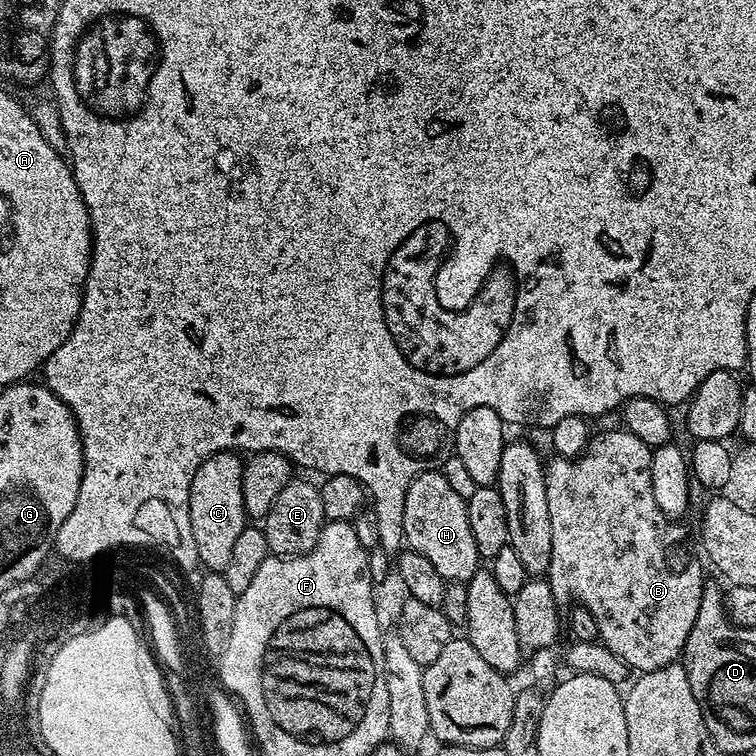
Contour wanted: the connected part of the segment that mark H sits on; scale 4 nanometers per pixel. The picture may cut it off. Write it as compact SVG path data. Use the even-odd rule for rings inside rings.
M440 471L423 472L410 482L410 490L406 490L402 526L405 545L411 551L422 554L422 558L438 570L445 582L466 582L481 567L478 542L474 542L474 533L470 531L468 501L447 484Z

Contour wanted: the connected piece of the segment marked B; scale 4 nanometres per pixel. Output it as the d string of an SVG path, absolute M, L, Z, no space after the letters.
M627 430L620 432L604 432L601 436L593 435L588 441L588 447L578 456L566 457L553 455L544 465L546 478L546 502L550 506L550 538L552 539L552 561L546 573L550 590L554 590L557 605L571 605L575 602L579 607L590 610L594 614L594 622L598 622L599 643L605 644L622 662L628 664L629 669L637 673L653 672L667 664L677 663L684 655L686 638L690 638L690 630L694 627L694 618L698 618L698 606L702 606L702 594L706 587L704 568L701 557L688 549L688 540L679 528L677 521L662 514L658 510L658 502L654 502L654 486L650 486L650 462L652 448L642 442L634 433Z

